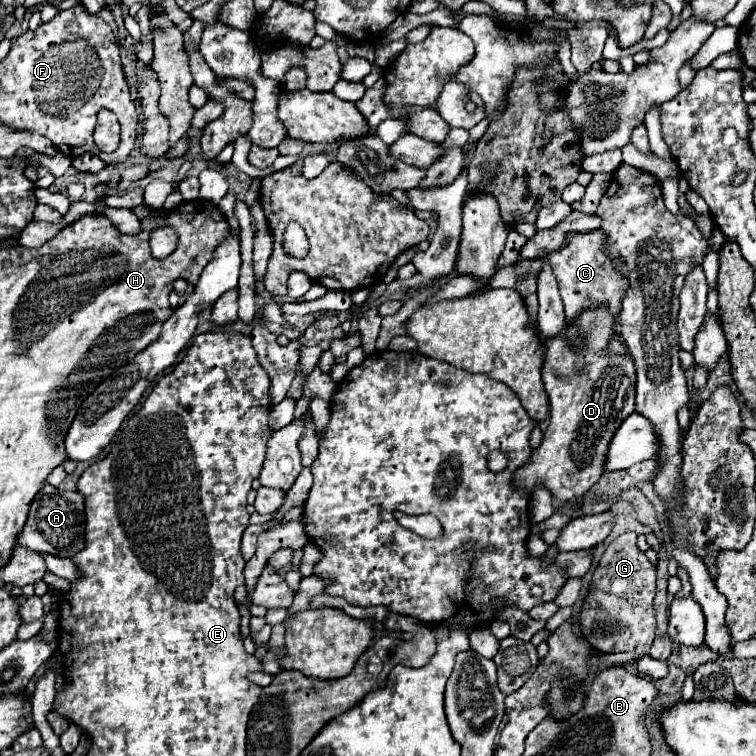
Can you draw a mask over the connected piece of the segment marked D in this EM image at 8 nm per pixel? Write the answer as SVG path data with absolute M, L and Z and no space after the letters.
M597 305L595 309L583 309L575 321L567 321L565 331L561 335L547 339L545 361L543 361L543 383L551 405L549 427L543 435L541 447L531 453L531 461L519 467L519 471L515 471L515 485L519 489L527 489L531 493L535 485L545 481L545 487L551 489L557 499L571 501L587 493L591 485L597 483L599 477L603 475L611 437L615 435L623 419L635 411L633 359L631 355L611 355L607 351L609 341L615 333L613 325L615 325L615 315L605 305Z

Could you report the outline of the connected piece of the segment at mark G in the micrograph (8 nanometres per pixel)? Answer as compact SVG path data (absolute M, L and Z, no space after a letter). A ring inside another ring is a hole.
M623 533L623 535L619 535L609 547L607 547L607 551L605 551L605 555L601 557L601 563L599 563L599 567L595 569L595 573L593 573L593 583L591 583L591 589L589 589L589 595L587 595L587 601L585 601L585 605L583 605L583 611L581 611L581 617L579 617L579 623L581 623L581 631L583 633L587 633L587 637L589 637L589 643L597 649L597 651L601 651L601 653L621 653L621 651L635 651L635 653L647 653L649 649L651 649L651 645L653 645L653 641L655 641L655 629L657 629L657 623L655 623L655 611L653 611L653 599L655 599L655 581L657 581L657 567L645 557L645 553L643 551L639 551L639 547L637 547L637 543L635 543L635 539L637 539L637 533Z

